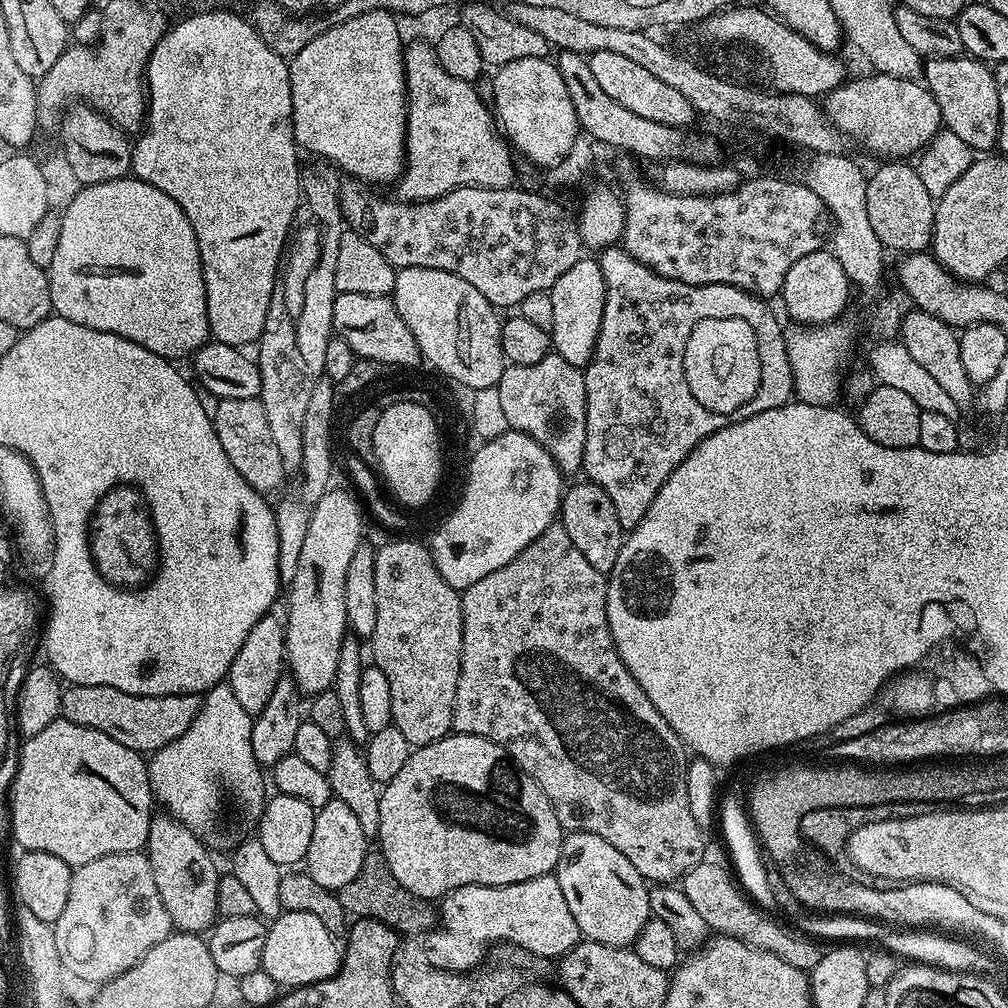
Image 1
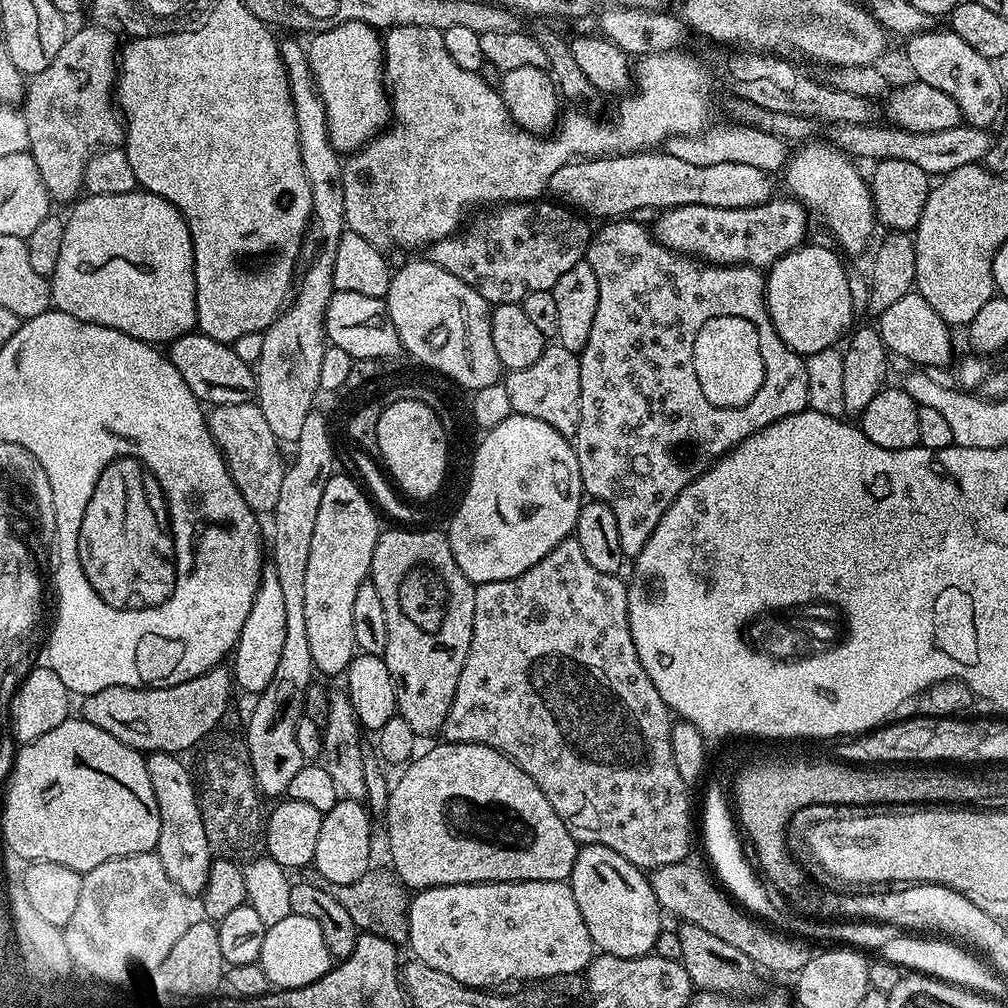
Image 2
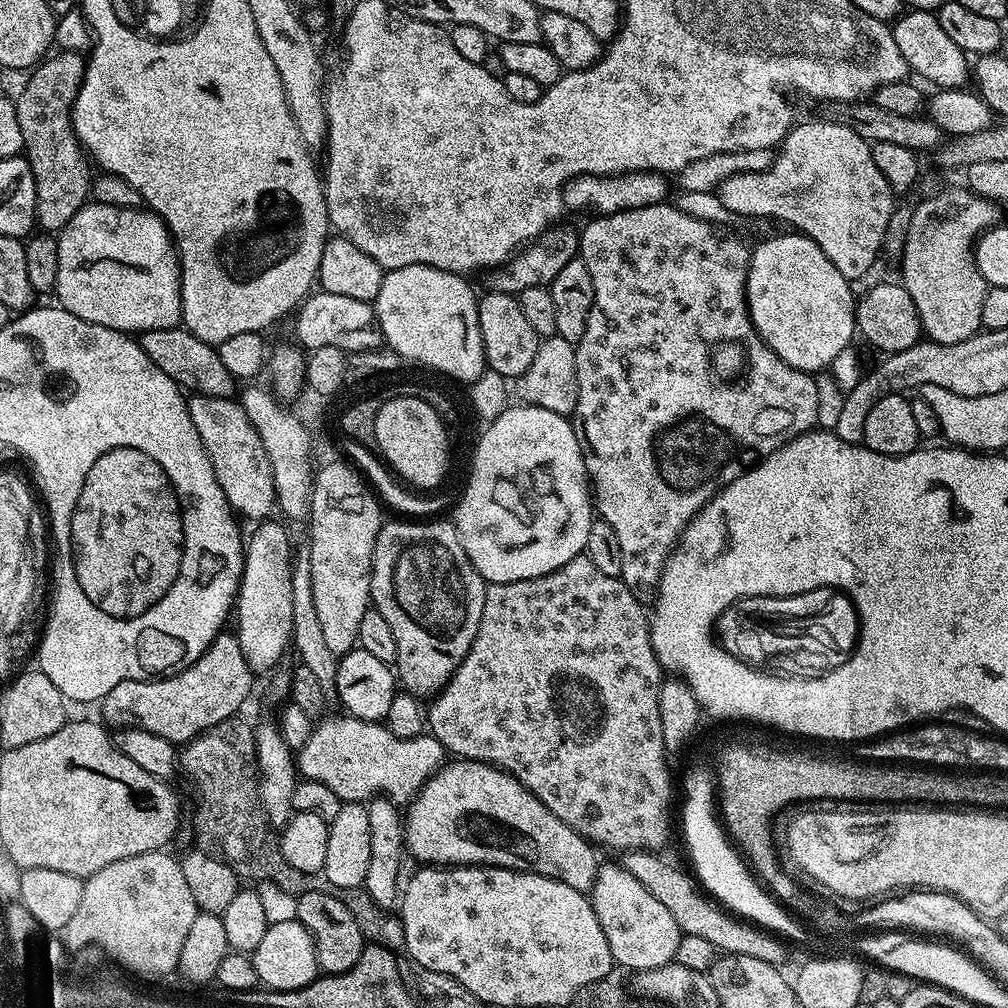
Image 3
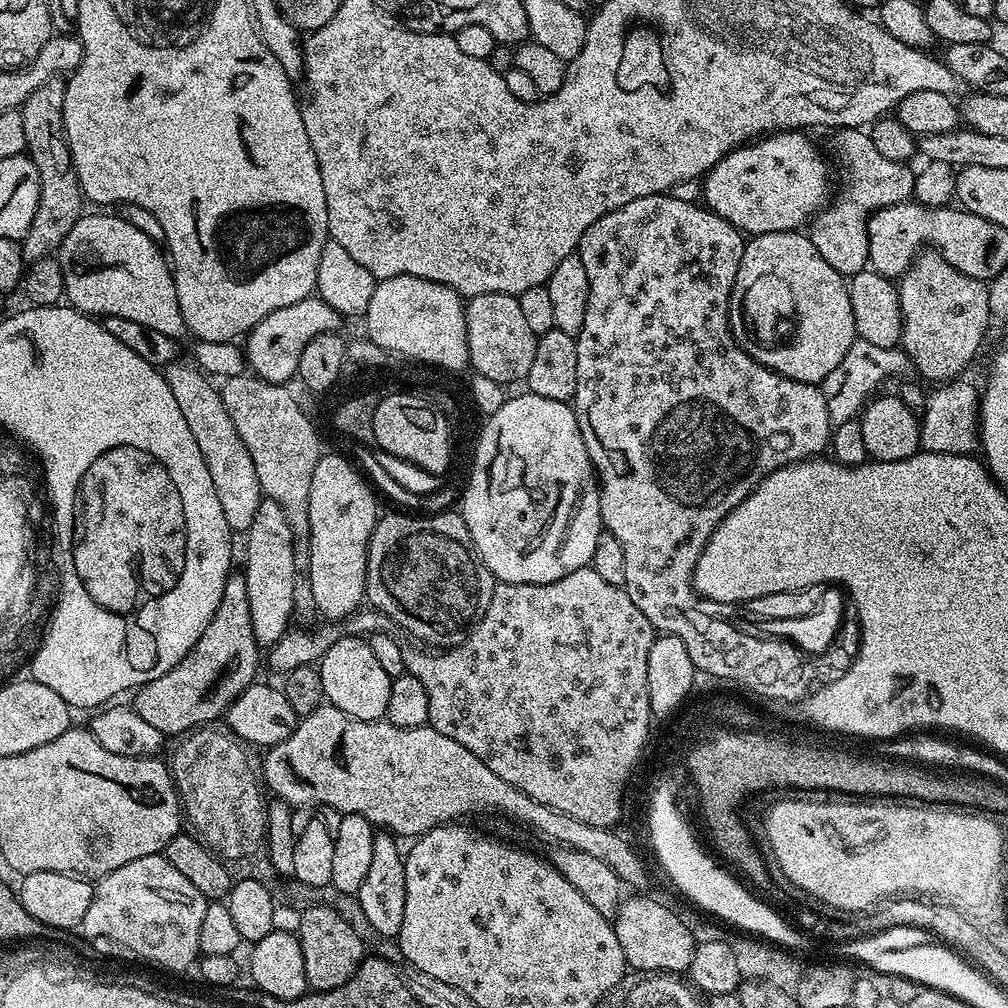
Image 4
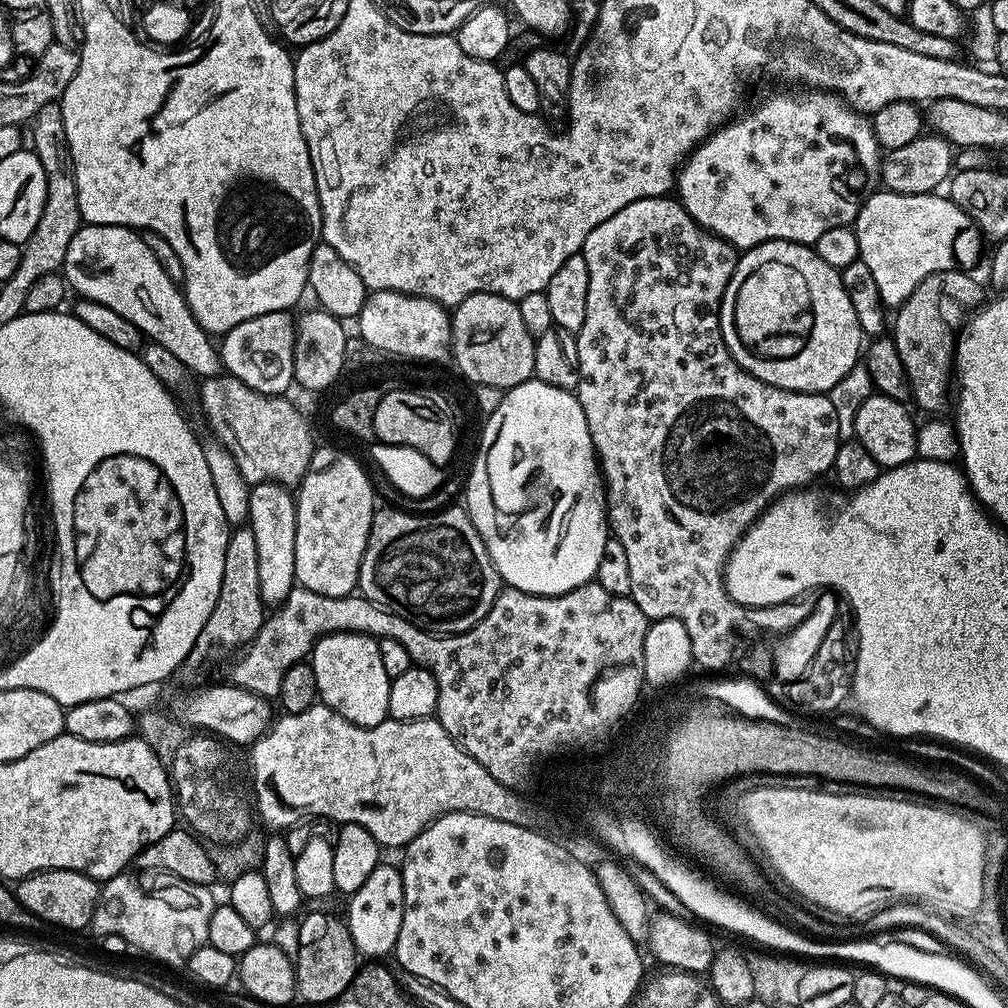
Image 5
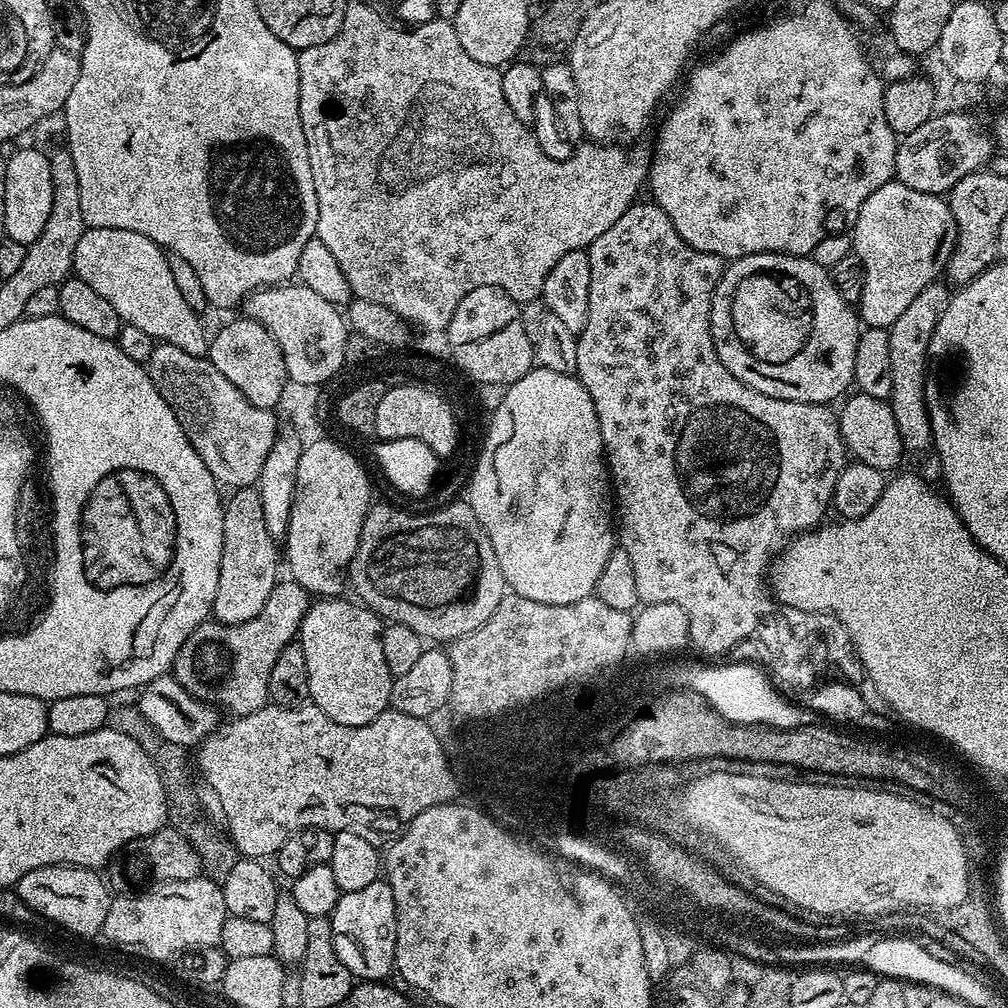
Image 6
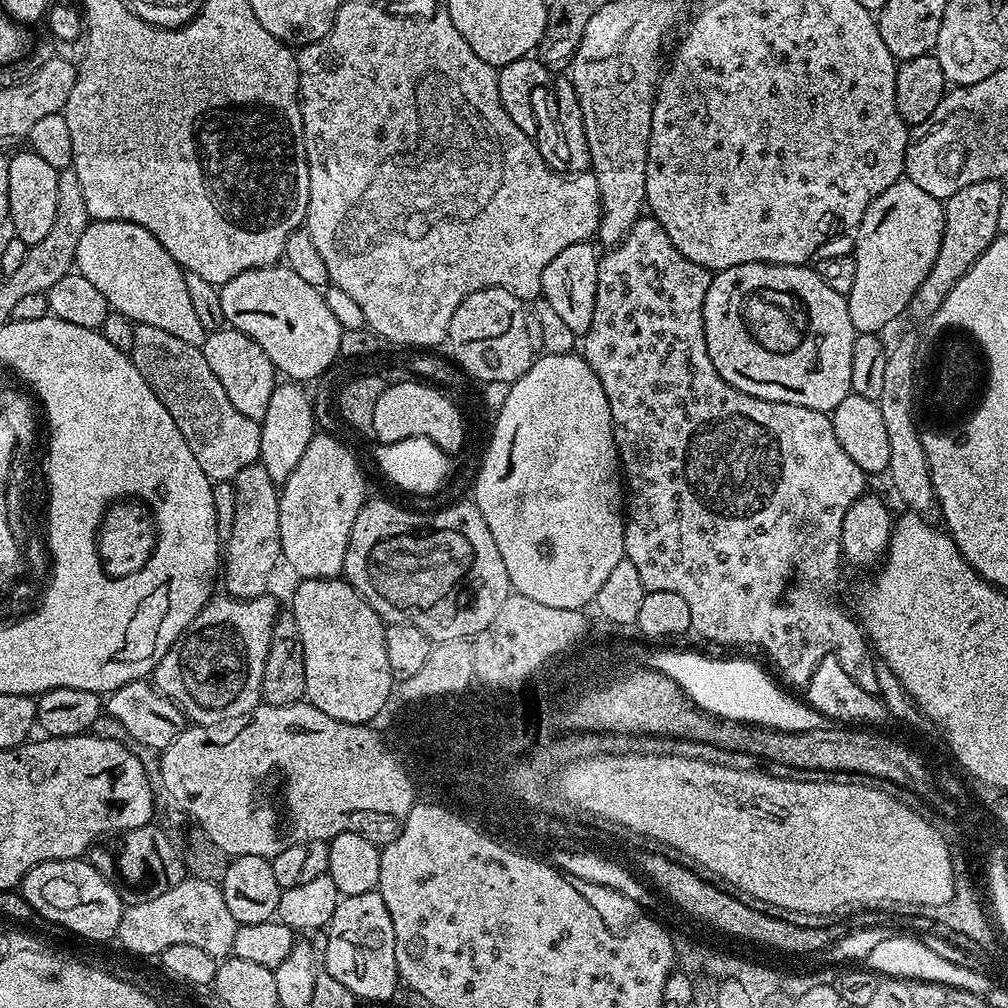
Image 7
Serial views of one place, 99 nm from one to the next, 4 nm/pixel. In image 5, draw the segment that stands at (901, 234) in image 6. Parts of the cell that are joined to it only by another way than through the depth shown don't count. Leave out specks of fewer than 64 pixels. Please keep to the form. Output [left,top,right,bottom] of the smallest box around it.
[854,190,986,309]

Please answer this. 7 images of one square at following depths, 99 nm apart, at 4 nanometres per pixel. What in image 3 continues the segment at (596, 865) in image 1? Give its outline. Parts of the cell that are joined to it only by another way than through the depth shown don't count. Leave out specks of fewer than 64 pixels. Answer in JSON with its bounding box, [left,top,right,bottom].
[590,863,682,973]

